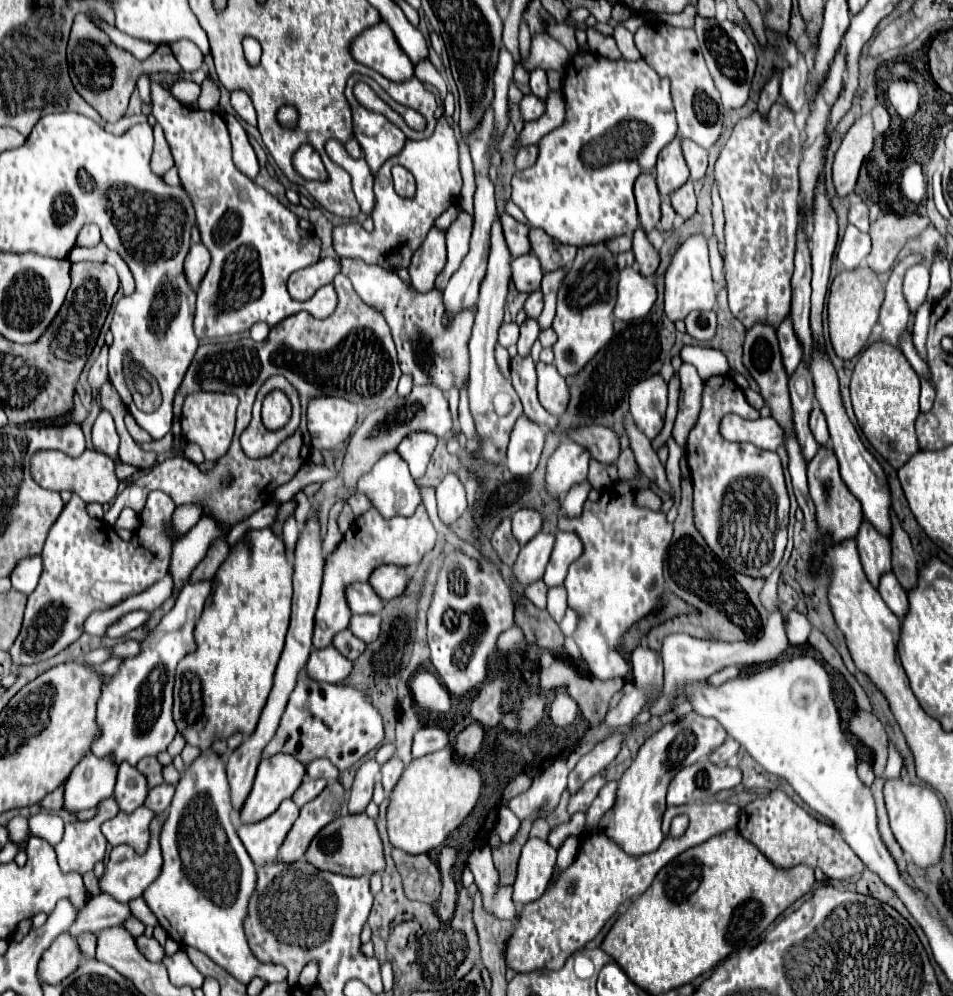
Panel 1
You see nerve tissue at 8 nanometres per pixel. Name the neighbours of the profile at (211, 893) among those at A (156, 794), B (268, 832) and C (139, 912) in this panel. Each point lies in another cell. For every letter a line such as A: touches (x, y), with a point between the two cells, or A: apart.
A: touches (171, 801)
B: touches (244, 846)
C: touches (151, 909)

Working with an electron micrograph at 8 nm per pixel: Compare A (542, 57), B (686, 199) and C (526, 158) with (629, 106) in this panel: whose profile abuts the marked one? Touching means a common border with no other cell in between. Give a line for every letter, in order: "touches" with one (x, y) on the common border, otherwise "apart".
A: touches (567, 63)
B: apart
C: touches (534, 162)

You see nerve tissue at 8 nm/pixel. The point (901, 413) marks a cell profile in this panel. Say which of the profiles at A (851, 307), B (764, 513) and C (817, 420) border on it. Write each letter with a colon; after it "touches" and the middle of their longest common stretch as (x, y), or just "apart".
A: touches (864, 348)
B: apart
C: apart

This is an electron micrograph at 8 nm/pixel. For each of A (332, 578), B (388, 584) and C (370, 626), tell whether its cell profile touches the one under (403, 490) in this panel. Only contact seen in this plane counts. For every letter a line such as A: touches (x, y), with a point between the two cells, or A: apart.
A: touches (395, 516)
B: apart
C: apart

